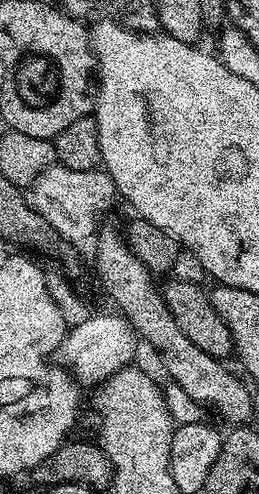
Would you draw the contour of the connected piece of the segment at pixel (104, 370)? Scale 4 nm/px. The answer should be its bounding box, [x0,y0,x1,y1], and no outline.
[58,312,138,385]

